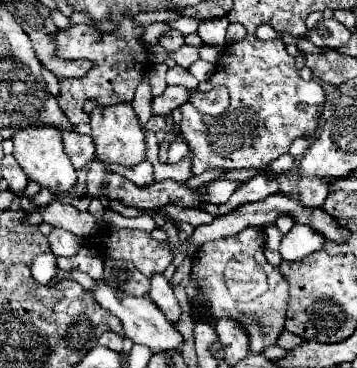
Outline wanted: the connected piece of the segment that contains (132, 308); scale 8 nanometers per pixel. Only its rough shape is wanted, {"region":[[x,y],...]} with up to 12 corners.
{"region":[[97,280],[95,302],[121,320],[125,336],[153,352],[181,348],[183,336],[149,296]]}

